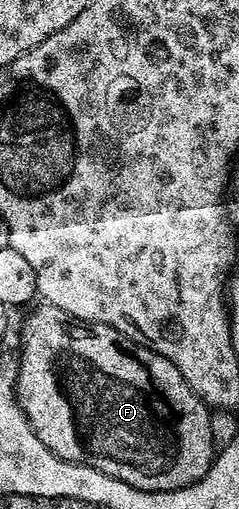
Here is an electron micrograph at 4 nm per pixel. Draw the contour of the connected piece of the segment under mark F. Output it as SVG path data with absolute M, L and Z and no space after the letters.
M41 303L39 307L31 309L33 312L29 314L28 321L24 324L24 333L20 336L20 352L18 351L20 369L16 379L16 400L26 414L36 437L58 458L69 460L71 464L85 464L88 468L118 478L138 490L169 492L170 490L178 490L191 484L197 484L206 474L206 470L210 470L217 453L210 430L212 412L208 405L198 398L198 394L194 394L194 390L186 382L186 378L182 378L178 366L174 366L174 362L162 358L162 354L152 352L143 344L136 344L133 340L127 340L123 334L110 326L87 324L85 320L76 320L73 316L68 316L62 310L58 310L52 304Z

